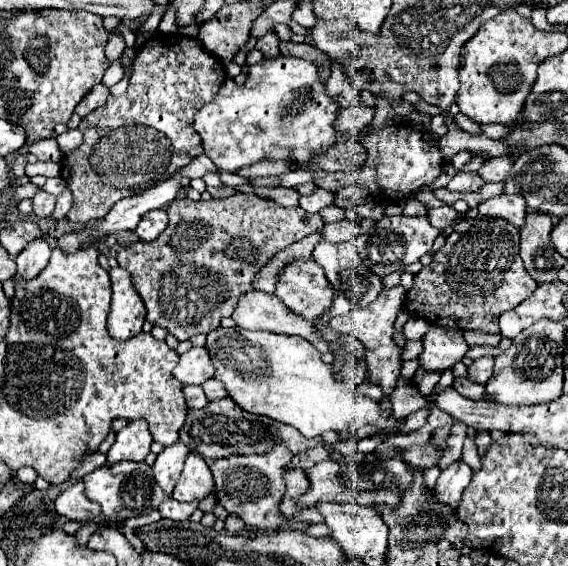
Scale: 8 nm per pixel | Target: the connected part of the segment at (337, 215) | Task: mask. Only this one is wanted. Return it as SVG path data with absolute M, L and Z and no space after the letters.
M331 204L331 206L323 208L323 210L319 212L319 216L323 218L323 222L337 222L337 220L345 218L345 212L343 212L341 208L337 208L335 204Z

